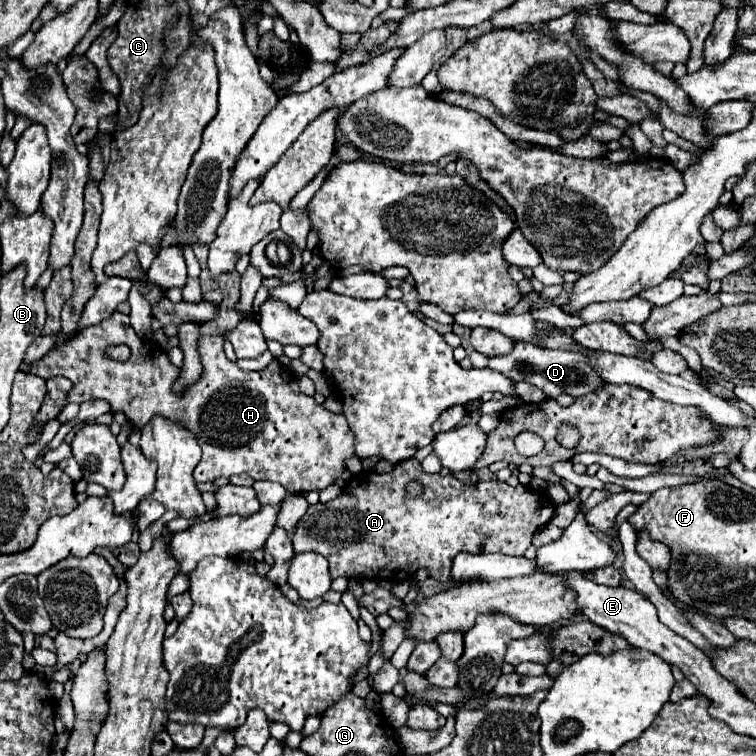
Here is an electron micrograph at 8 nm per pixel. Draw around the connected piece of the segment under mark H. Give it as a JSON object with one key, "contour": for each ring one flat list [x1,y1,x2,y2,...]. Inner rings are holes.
{"contour":[[113,312,113,314,111,314,107,320,103,320,101,324,89,326,89,328,81,330,81,334,75,334,73,338,69,338,69,342,63,342,61,348,51,350,49,354,45,354,45,358,33,362,33,368,65,368,65,376,73,382,73,392,71,392,73,396,69,396,67,402,83,404,85,400,103,398,103,400,107,400,107,402,111,404,111,412,123,412,123,414,127,416,127,420,129,420,135,428,139,428,139,430,145,428,147,422,149,422,155,414,157,414,157,416,163,416,163,418,167,418,167,420,171,420,171,422,177,422,179,426,189,428,189,430,197,436,197,440,199,440,199,444,201,444,201,448,203,448,203,452,205,452,205,456,201,458,201,462,199,462,193,472,196,483,213,482,213,480,219,478,219,476,227,476,227,478,229,478,229,476,233,476,233,474,249,474,253,480,273,480,273,482,279,482,279,484,283,484,291,494,293,494,293,492,305,494,305,492,309,492,309,490,323,490,323,488,327,488,329,484,333,484,333,482,347,470,345,460,351,458,351,456,355,456,355,436,353,436,353,430,347,426,345,416,343,416,343,414,333,414,333,412,325,410,323,406,319,406,319,404,313,400,313,396,301,394,301,392,299,392,299,386,297,386,297,378,295,378,285,366,281,366,279,362,271,362,271,364,269,364,265,370,261,370,261,372,243,372,243,370,239,370,233,362,227,362,225,352,223,352,223,338,221,338,221,336,201,336,201,338,199,338,199,344,197,344,197,350,199,350,199,354,201,354,201,364,203,364,201,378,199,378,195,384,191,384,189,388,185,388,183,394,177,394,177,392,173,392,173,384,175,384,175,380,181,376,181,368,177,368,177,366,171,364,167,352,165,352,163,348,159,348,157,342,153,344,151,340,149,340,149,342,141,340,141,338,135,334,135,330,131,328,129,316,125,316,125,314,121,314,121,312],[113,344,127,344,127,346,131,348,131,352,133,352,131,358,129,358,127,362,107,360,105,354,103,354,103,350,105,350,107,346,113,346]]}

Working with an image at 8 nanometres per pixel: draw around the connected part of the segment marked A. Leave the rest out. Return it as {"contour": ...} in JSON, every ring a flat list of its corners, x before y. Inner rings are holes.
{"contour":[[415,458,403,460,393,466,389,474,365,472,365,476,353,476,351,484,359,484,353,490,345,490,335,500,327,504,313,504,307,508,305,516,293,530,293,548,295,552,317,552,329,560,331,578,373,578,373,580,387,580,391,584,407,582,419,568,427,568,429,576,439,582,449,582,451,564,457,552,503,552,509,556,523,556,525,550,531,546,533,534,545,526,553,514,555,506,547,498,545,492,533,492,527,486,509,486,499,480,477,482,477,484,463,484,453,474,427,474,423,472,421,464],[409,480,419,480,425,486,421,498,409,500,405,498,403,486]]}

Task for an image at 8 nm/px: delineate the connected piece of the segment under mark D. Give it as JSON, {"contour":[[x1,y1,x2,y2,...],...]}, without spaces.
{"contour":[[515,342,513,352,505,354,505,356,489,358,489,368,505,374,507,378,511,378,515,382,523,380,523,382,535,384,537,388,541,388,547,394,547,398,557,398,561,394,581,396,589,390,597,390,597,386,603,384,597,378,597,374,593,374,593,370,589,370,589,362,585,362,585,358,581,358,581,354,569,354,569,350,547,350,547,348,533,346,529,342]]}

